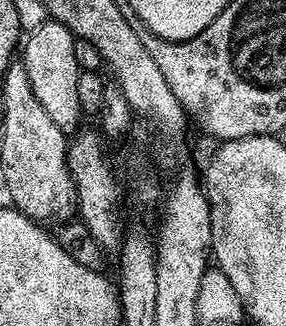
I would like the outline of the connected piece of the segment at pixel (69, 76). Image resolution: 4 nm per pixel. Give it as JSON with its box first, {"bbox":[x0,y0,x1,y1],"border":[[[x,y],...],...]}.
{"bbox":[20,18,84,134],"border":[[[50,18],[47,21],[47,24],[40,25],[30,37],[25,37],[20,60],[26,65],[28,82],[32,82],[32,90],[40,101],[40,106],[44,106],[52,122],[56,122],[62,132],[74,134],[79,131],[78,123],[84,120],[80,98],[76,98],[76,78],[80,71],[74,49],[76,37],[59,20]]]}

